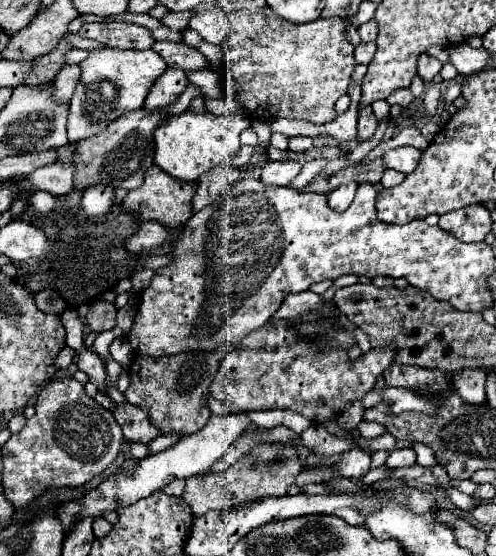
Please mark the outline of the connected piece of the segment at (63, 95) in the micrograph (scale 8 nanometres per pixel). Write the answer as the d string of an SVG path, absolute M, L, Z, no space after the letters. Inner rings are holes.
M68 65L64 67L58 77L54 79L54 91L52 91L52 99L56 103L70 103L72 93L76 89L76 83L80 81L80 67L78 65Z

